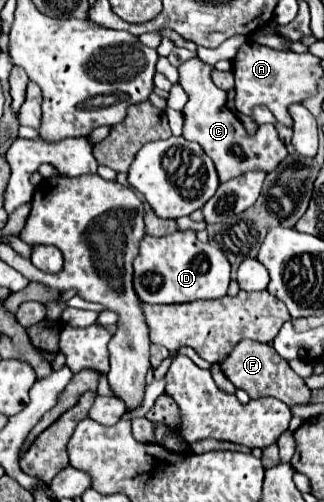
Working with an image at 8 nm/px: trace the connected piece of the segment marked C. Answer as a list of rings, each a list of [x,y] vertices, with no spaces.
[[[192,58],[188,62],[182,62],[178,66],[180,70],[180,86],[188,94],[188,102],[184,106],[184,132],[182,136],[186,140],[198,142],[204,152],[212,158],[220,182],[226,182],[230,178],[236,178],[240,174],[246,174],[248,170],[264,170],[272,172],[284,158],[286,158],[286,146],[278,138],[278,132],[274,124],[264,124],[258,128],[254,136],[248,136],[242,122],[226,108],[226,92],[216,88],[210,80],[212,66],[200,62],[198,58]]]

